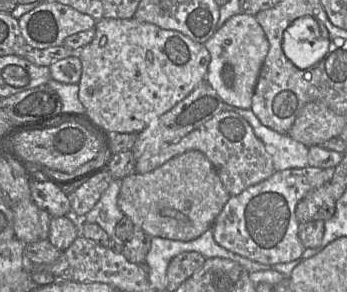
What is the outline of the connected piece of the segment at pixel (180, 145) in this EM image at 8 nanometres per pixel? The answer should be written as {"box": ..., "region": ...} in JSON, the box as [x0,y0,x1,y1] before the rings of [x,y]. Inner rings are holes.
{"box":[135,111,275,196],"region":[[[223,111],[215,115],[178,141],[166,145],[148,160],[136,161],[135,172],[148,173],[190,150],[200,151],[208,158],[230,196],[240,194],[249,186],[262,182],[275,172],[272,157],[262,141],[256,137],[251,125],[234,111]]]}

